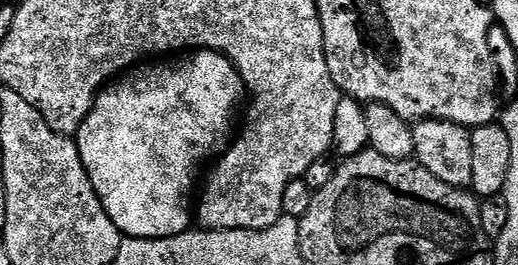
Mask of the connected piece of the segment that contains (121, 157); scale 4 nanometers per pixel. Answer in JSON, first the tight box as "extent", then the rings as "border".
{"extent":[76,50,244,238],"border":[[[195,50],[193,52],[187,53],[185,56],[171,57],[167,62],[170,62],[167,64],[167,66],[150,66],[154,64],[139,65],[137,68],[131,69],[129,72],[123,73],[121,77],[119,77],[117,80],[111,81],[109,85],[107,85],[105,89],[103,89],[101,93],[99,93],[98,97],[94,99],[94,106],[88,112],[88,116],[86,117],[86,119],[83,120],[82,126],[78,129],[78,133],[76,135],[78,151],[80,152],[80,160],[82,161],[82,163],[84,164],[84,168],[88,172],[92,188],[94,189],[94,191],[96,191],[96,193],[98,193],[98,198],[102,202],[102,207],[105,208],[105,210],[108,212],[108,216],[112,220],[112,224],[116,224],[116,228],[118,230],[121,230],[126,238],[171,238],[172,236],[180,236],[181,234],[185,234],[187,230],[191,229],[192,199],[195,197],[196,194],[196,186],[194,190],[194,177],[197,176],[198,169],[200,169],[206,161],[208,161],[207,163],[209,163],[211,160],[217,159],[219,155],[221,155],[223,151],[225,151],[226,147],[230,145],[232,141],[232,131],[235,129],[233,122],[234,109],[237,108],[238,101],[240,101],[241,98],[244,98],[244,87],[242,84],[242,77],[238,74],[238,70],[235,68],[235,66],[233,66],[232,63],[230,63],[226,59],[226,57],[223,54],[218,54],[215,50]]]}

